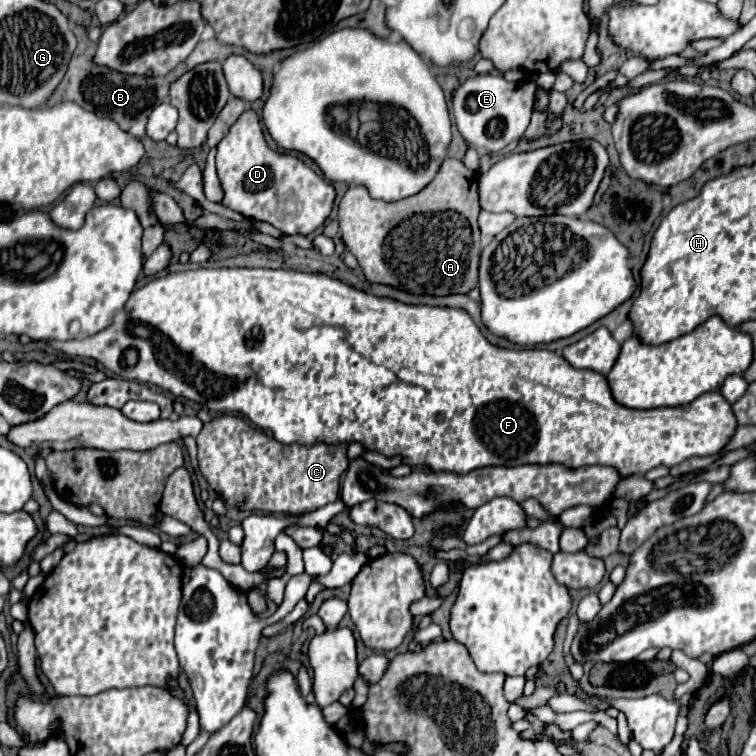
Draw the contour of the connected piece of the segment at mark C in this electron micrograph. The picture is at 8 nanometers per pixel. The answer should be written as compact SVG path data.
M220 415L212 421L204 423L202 433L196 437L198 441L198 463L200 473L208 481L208 487L222 495L230 507L240 511L268 511L268 513L284 513L284 515L304 515L332 503L340 495L340 475L348 469L346 443L326 445L316 443L314 447L304 445L284 445L274 437L264 435L262 431L250 427L244 419L234 415Z

